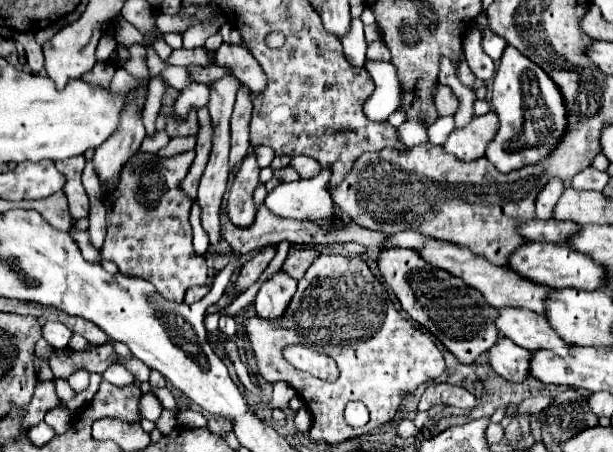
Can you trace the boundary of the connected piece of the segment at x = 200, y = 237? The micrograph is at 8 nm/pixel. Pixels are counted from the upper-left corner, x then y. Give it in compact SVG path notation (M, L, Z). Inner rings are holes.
M198 204L192 206L192 214L190 214L190 224L192 224L192 230L194 230L194 252L198 256L204 256L208 252L208 240L206 240L206 232L202 232L202 226L200 226L200 220L198 220Z

